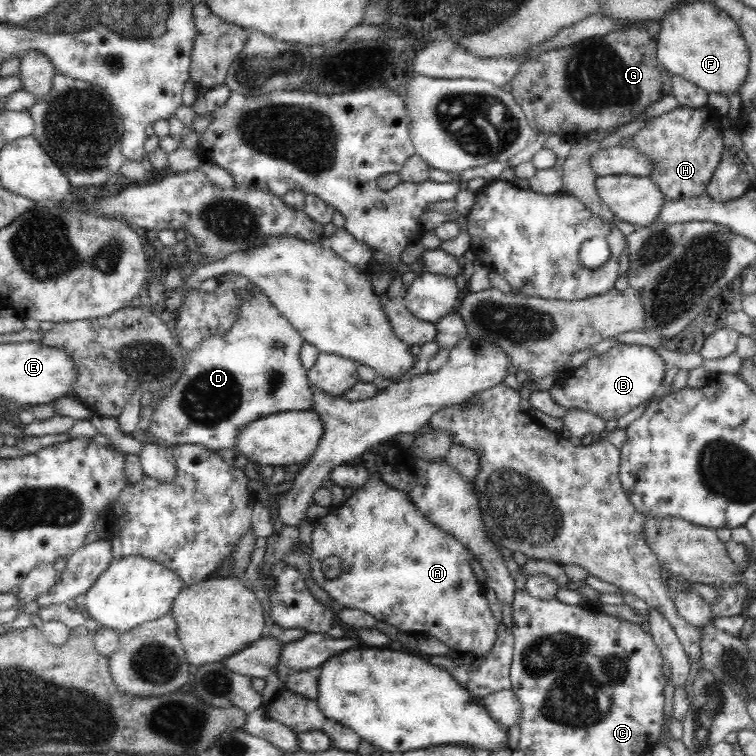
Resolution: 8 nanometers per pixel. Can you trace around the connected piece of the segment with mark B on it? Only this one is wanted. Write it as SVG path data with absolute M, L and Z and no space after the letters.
M620 342L604 356L589 358L583 365L573 369L572 376L562 384L562 388L554 384L548 391L558 406L565 409L579 408L605 421L617 421L639 404L652 400L653 394L663 388L668 367L654 350Z

